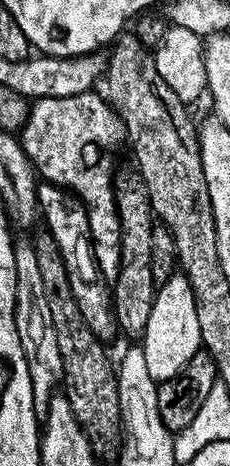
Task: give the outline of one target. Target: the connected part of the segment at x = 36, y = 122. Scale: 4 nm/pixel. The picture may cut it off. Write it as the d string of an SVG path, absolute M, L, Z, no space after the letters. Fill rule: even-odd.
M91 90L72 97L40 97L30 105L30 116L22 127L20 141L35 173L45 183L69 190L86 206L86 217L90 223L90 248L103 280L112 282L120 274L120 214L114 197L114 151L127 143L126 128L118 113L110 107L107 97Z

